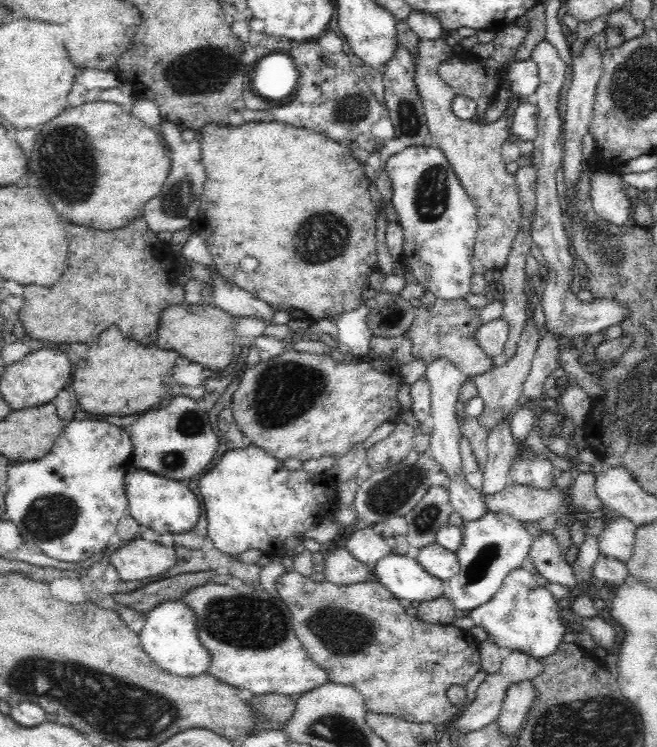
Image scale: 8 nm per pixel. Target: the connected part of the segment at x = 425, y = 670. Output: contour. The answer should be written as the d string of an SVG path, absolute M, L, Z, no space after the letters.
M294 570L286 572L281 576L275 585L279 597L286 603L286 606L290 609L291 625L295 632L296 638L300 641L306 649L307 656L310 658L314 665L318 665L321 669L327 672L328 681L343 684L352 685L363 696L367 712L374 712L378 714L392 715L398 718L407 720L408 722L414 722L418 724L432 723L433 725L441 728L446 724L454 721L459 715L461 707L452 705L446 697L446 690L454 684L458 686L466 686L468 680L478 672L481 668L480 652L478 651L479 643L464 629L452 625L441 625L436 623L427 623L417 617L410 617L404 607L400 605L399 599L397 599L382 583L376 583L372 581L364 581L358 584L349 585L337 585L328 581L316 582L310 577L300 575L299 572Z

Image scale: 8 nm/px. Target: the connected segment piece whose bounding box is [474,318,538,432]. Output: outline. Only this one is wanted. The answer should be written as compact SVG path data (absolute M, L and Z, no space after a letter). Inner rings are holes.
M532 318L526 321L520 340L517 342L518 348L512 358L506 359L500 367L491 367L490 371L474 377L474 384L478 389L478 396L482 398L484 404L483 414L476 419L479 426L490 432L500 422L510 418L516 408L523 401L523 386L529 376L531 362L534 358L538 346L538 329L534 327Z

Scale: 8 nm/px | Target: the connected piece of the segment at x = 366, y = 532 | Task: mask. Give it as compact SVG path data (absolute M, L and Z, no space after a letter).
M369 526L354 532L345 547L360 563L372 568L384 556L391 553L386 540L375 527Z

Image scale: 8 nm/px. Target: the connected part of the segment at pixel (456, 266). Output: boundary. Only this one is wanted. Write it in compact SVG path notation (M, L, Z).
M435 145L406 147L389 156L384 168L392 183L393 194L390 203L398 216L398 224L403 230L402 266L408 268L417 283L436 298L454 300L466 296L471 288L473 275L471 264L479 224L475 215L475 204L455 176L455 169Z

